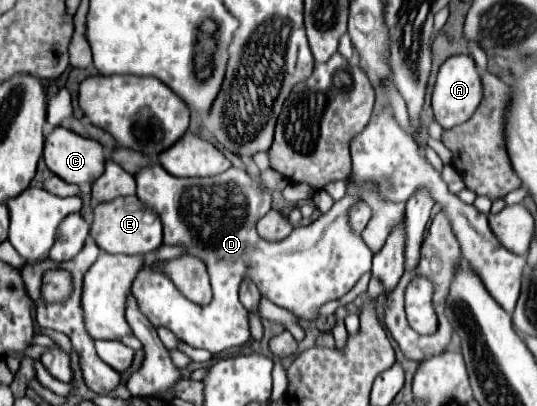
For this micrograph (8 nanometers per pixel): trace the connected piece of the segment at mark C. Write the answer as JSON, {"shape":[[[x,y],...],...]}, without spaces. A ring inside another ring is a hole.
{"shape":[[[58,126],[44,140],[44,162],[64,182],[84,184],[84,182],[94,182],[102,176],[104,164],[106,164],[106,154],[104,154],[104,146],[100,142],[78,136],[76,132]]]}

